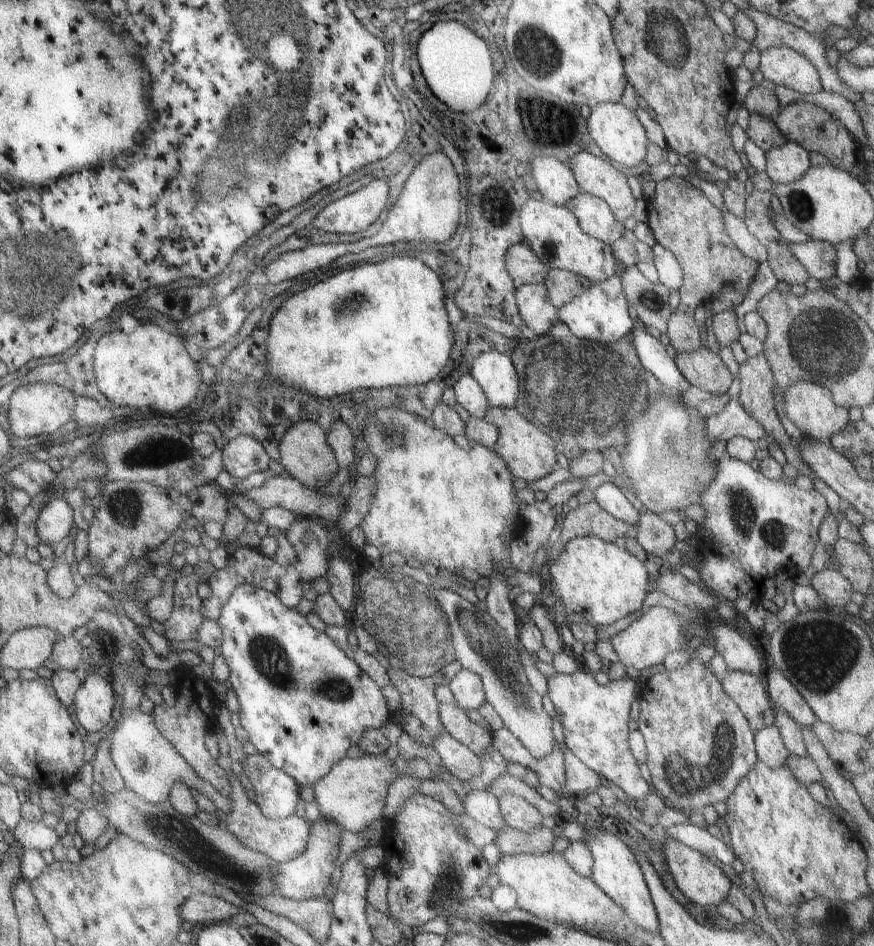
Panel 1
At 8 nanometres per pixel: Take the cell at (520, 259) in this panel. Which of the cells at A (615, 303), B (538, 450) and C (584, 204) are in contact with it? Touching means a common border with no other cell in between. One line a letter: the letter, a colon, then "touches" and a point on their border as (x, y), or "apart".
A: apart
B: apart
C: apart

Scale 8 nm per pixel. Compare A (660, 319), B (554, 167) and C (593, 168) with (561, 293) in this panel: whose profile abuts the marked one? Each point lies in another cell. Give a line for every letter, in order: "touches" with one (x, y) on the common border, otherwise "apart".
A: apart
B: apart
C: apart

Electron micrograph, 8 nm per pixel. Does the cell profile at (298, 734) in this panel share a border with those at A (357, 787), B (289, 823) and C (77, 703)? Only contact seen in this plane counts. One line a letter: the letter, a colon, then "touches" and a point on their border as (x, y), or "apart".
A: touches (327, 771)
B: apart
C: apart

